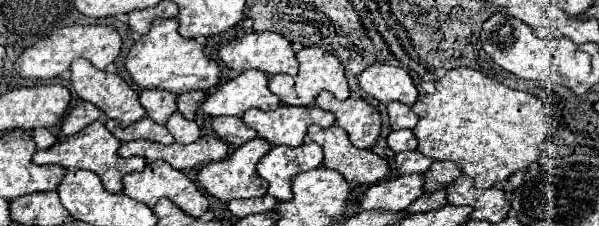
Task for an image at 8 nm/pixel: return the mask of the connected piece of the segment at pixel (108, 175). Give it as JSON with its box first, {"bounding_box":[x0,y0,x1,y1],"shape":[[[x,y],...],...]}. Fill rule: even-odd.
{"bounding_box":[34,121,146,193],"shape":[[[94,121],[94,123],[90,123],[84,131],[76,133],[76,135],[60,137],[50,149],[38,151],[38,153],[34,155],[34,163],[36,163],[36,165],[50,165],[50,163],[54,163],[54,165],[60,165],[60,167],[66,167],[66,169],[70,169],[70,167],[80,169],[80,167],[88,165],[86,169],[94,171],[94,173],[102,179],[102,183],[104,183],[104,187],[106,187],[108,191],[114,191],[114,193],[116,193],[116,191],[122,191],[122,189],[124,189],[122,177],[124,177],[126,173],[142,171],[142,167],[146,165],[146,159],[144,159],[144,157],[130,157],[130,159],[120,157],[120,155],[118,155],[120,145],[122,145],[122,141],[116,139],[116,137],[104,127],[104,123]]]}

